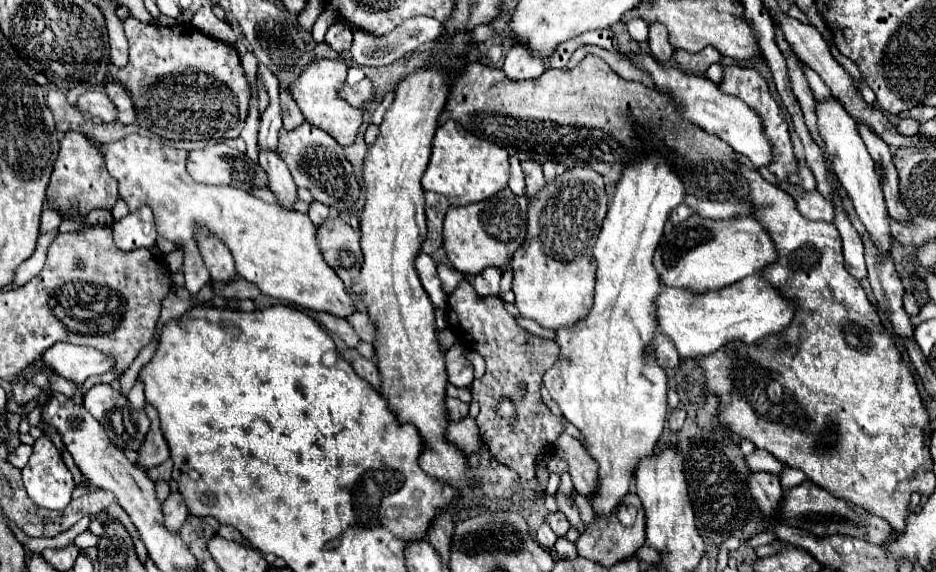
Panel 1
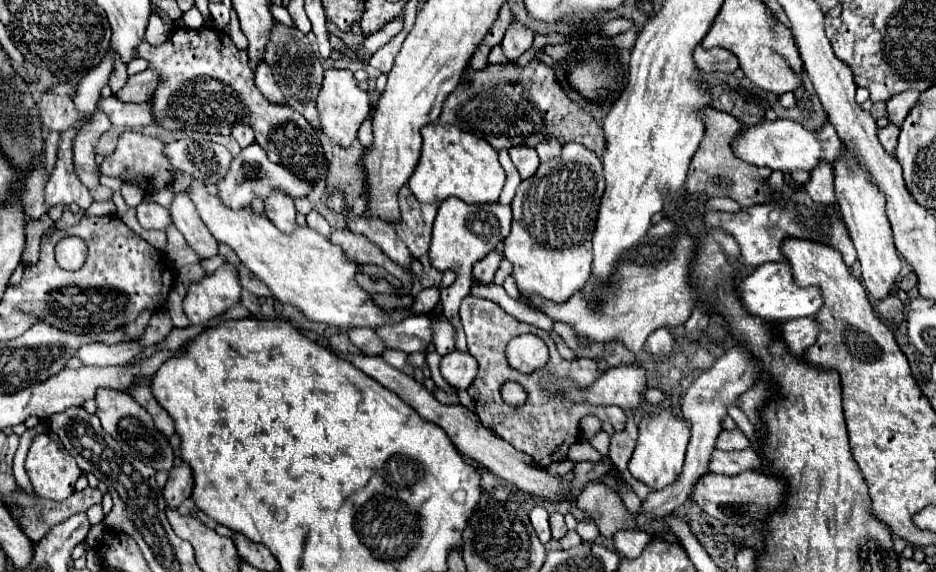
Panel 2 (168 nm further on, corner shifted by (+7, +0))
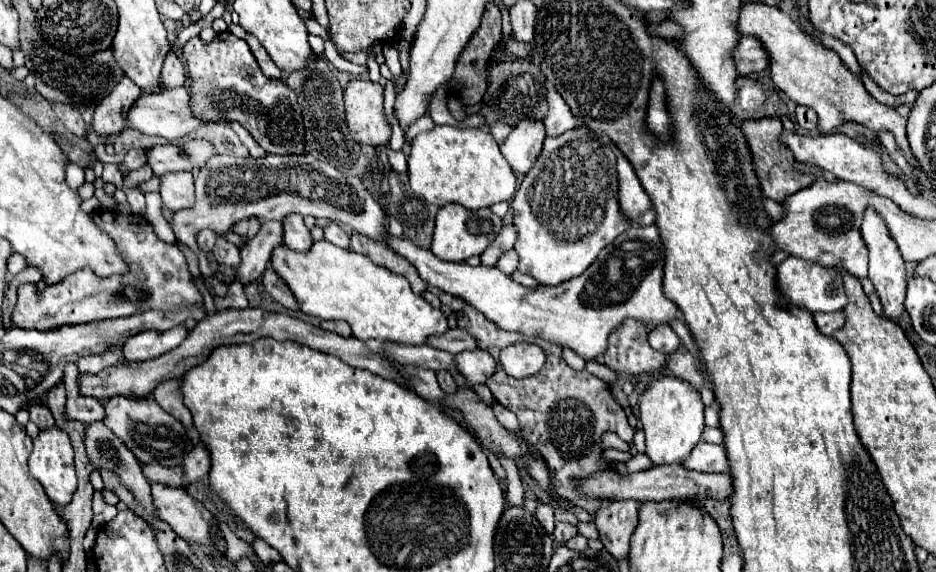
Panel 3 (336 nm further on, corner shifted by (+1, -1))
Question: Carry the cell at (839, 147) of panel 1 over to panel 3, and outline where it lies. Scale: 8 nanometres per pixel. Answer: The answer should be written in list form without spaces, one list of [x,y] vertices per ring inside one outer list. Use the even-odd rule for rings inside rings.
[[[866,208],[864,210],[864,220],[862,220],[862,228],[860,234],[866,242],[868,254],[870,254],[870,268],[868,268],[868,278],[874,284],[880,300],[882,300],[882,308],[886,318],[896,318],[904,312],[904,296],[906,296],[906,268],[904,268],[904,260],[896,248],[896,242],[892,240],[882,216],[878,212],[874,212],[874,208]]]

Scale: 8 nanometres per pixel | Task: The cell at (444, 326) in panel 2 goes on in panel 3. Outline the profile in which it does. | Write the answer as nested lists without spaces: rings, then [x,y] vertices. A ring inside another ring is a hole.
[[[328,240],[314,242],[308,252],[296,252],[280,244],[272,250],[270,266],[280,272],[280,278],[292,290],[304,314],[322,320],[344,320],[362,342],[374,338],[378,342],[424,344],[426,336],[448,330],[444,314],[414,294],[404,276],[372,264],[364,254],[336,248]]]

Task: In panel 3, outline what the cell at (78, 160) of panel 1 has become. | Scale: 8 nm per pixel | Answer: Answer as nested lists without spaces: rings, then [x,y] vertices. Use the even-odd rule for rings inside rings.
[[[124,76],[120,84],[116,84],[116,88],[96,106],[92,120],[94,132],[102,138],[120,132],[126,124],[128,108],[136,102],[136,98],[140,98],[140,94],[142,90],[128,80],[128,76]]]

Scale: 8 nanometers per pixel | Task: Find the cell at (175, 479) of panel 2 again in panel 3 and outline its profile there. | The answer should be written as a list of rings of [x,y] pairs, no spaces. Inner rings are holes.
[[[198,444],[186,458],[184,458],[184,482],[192,484],[202,480],[210,472],[210,458],[202,444]]]

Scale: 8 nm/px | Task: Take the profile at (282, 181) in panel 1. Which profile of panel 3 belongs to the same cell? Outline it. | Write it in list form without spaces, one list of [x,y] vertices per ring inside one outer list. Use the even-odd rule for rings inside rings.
[[[286,216],[282,220],[282,228],[284,228],[284,244],[288,244],[288,248],[292,250],[308,250],[312,246],[312,238],[310,238],[310,230],[306,228],[302,216]]]

